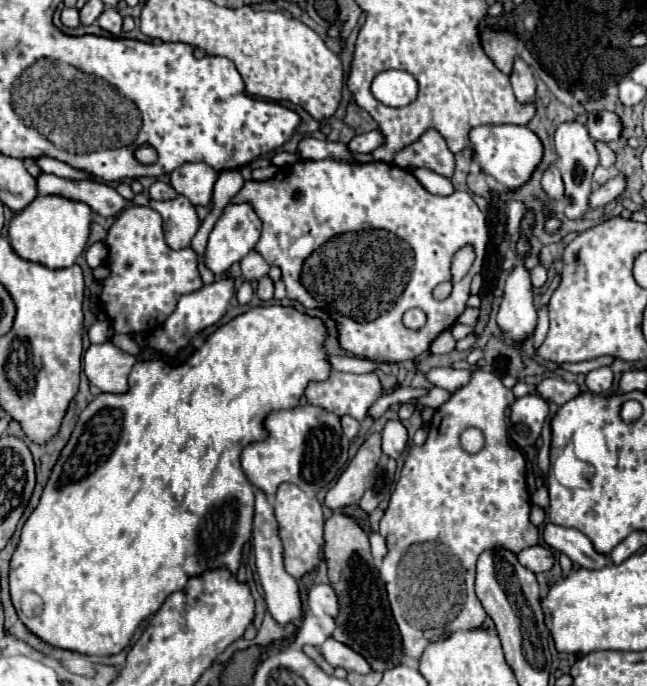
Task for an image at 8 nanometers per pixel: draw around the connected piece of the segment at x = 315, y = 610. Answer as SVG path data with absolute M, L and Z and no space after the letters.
M312 584L308 588L306 606L308 606L308 612L316 616L322 616L322 614L336 616L338 614L338 598L330 584Z

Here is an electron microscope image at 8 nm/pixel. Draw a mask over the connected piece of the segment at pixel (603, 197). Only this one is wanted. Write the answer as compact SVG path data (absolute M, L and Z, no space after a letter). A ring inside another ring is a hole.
M618 174L614 178L610 178L606 184L598 186L592 196L590 196L590 208L600 208L600 206L606 206L608 202L616 200L626 188L626 176Z

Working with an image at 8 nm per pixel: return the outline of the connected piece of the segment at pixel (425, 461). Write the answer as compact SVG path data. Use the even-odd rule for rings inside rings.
M474 370L472 374L472 380L458 388L450 400L446 404L442 404L432 420L430 420L430 428L428 428L428 440L422 444L422 446L412 446L408 456L406 456L406 462L400 470L400 478L396 482L396 488L392 492L392 498L390 498L390 504L380 520L380 534L386 538L386 548L388 548L388 554L382 558L380 562L380 576L386 584L386 592L388 592L388 598L390 598L390 608L392 608L392 614L394 614L394 620L398 624L398 630L402 634L402 652L404 656L410 656L410 658L420 658L422 652L426 650L428 644L432 642L438 642L458 630L476 630L482 626L482 622L486 620L486 612L480 604L480 600L476 598L476 592L474 592L474 574L476 574L476 560L478 556L484 552L484 550L492 550L492 548L508 548L512 552L520 552L524 548L530 548L534 544L538 544L538 528L530 522L528 514L530 514L530 494L526 490L526 478L524 478L524 470L526 470L526 460L524 456L520 454L520 450L508 440L508 432L506 432L506 410L508 406L514 402L514 394L512 390L508 390L502 380L496 376L496 374L490 374L490 372L484 372L484 370ZM466 428L480 428L484 438L486 438L486 444L484 448L478 452L478 454L468 454L460 448L460 434L466 430Z

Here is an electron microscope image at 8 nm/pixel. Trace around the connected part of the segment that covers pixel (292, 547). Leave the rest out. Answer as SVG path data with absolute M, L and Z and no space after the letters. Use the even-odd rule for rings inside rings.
M280 484L278 492L274 496L274 508L276 518L280 524L280 538L284 542L284 566L290 576L300 580L306 572L318 566L320 552L322 552L322 506L314 496L304 494L296 484Z

